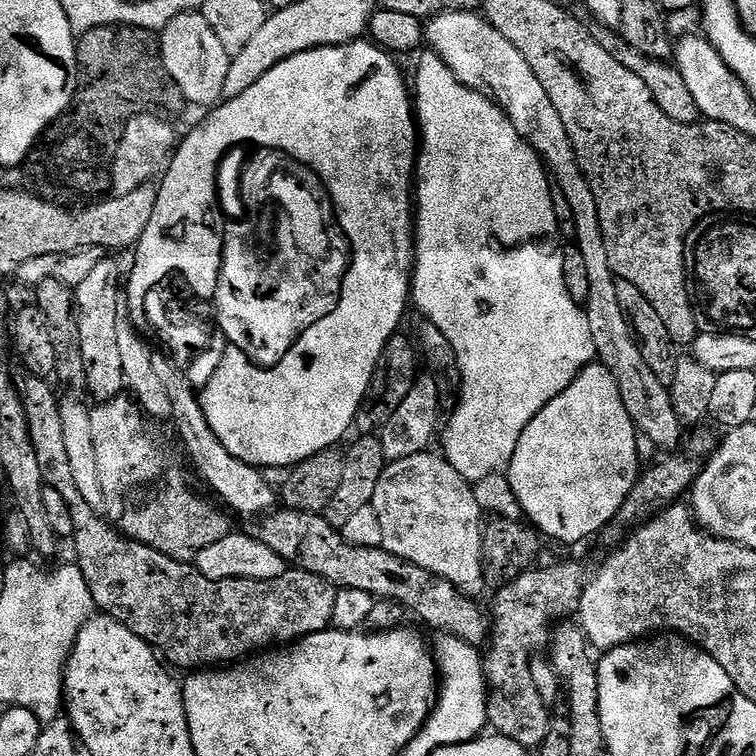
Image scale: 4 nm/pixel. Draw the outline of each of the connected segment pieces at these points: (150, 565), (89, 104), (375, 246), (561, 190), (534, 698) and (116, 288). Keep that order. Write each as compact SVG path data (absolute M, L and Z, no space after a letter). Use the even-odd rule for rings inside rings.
M27 374L21 377L18 380L20 397L24 400L24 413L28 419L30 438L34 442L34 454L38 454L38 466L42 466L42 478L45 485L58 490L58 494L66 498L66 506L70 506L70 518L74 518L74 530L70 537L70 543L76 547L74 564L82 570L82 578L86 578L86 586L90 586L90 594L103 615L114 618L119 624L126 626L126 630L138 634L138 638L155 648L173 669L188 668L187 670L228 666L253 654L272 650L277 646L287 646L303 640L305 636L327 632L332 628L334 598L338 590L330 582L318 578L318 574L285 570L278 578L265 580L211 580L191 563L170 558L154 550L149 544L130 540L113 527L97 509L90 506L90 502L86 502L86 498L82 498L82 493L74 482L70 457L64 445L61 397L56 396L55 390L48 385L51 383L45 377Z
M114 24L95 28L77 39L76 57L80 77L72 105L40 137L40 143L32 149L26 161L28 176L33 184L31 187L45 200L51 200L58 205L68 202L64 200L92 202L103 197L111 189L112 163L116 157L118 142L122 142L122 134L133 118L157 116L169 122L176 122L183 114L184 108L186 109L186 101L182 90L178 90L178 82L174 82L174 78L170 78L170 74L164 68L157 33Z
M353 42L342 44L338 48L321 48L315 52L303 52L294 58L286 58L274 66L246 94L238 94L233 100L225 99L219 106L213 107L212 112L188 137L179 141L173 155L172 163L168 165L168 171L164 173L158 184L156 205L152 220L146 226L142 238L134 245L136 261L132 264L132 273L126 276L126 303L133 313L140 309L144 301L147 287L151 287L156 279L171 268L180 268L192 280L192 285L198 292L208 292L210 286L221 283L220 272L227 269L227 258L232 256L232 250L236 247L248 247L256 242L256 230L261 228L264 232L284 232L288 228L288 220L297 216L302 223L316 224L312 228L312 236L316 239L315 254L308 250L302 250L302 258L306 260L302 264L302 272L308 266L308 314L312 322L300 324L298 330L298 318L292 318L290 324L282 324L278 332L262 332L262 328L254 328L254 340L256 348L268 361L268 368L259 368L244 352L233 351L226 358L226 363L220 366L220 373L216 380L204 384L200 393L200 405L206 414L206 422L210 422L210 430L218 434L218 442L234 454L242 462L252 464L255 468L269 470L268 468L284 468L291 470L301 464L306 458L310 458L319 452L325 452L328 448L337 447L340 439L347 434L356 423L356 415L360 409L362 398L372 381L374 370L378 366L378 358L390 342L390 338L397 335L400 319L404 311L410 308L410 273L414 268L414 173L418 168L418 120L414 115L414 100L410 95L410 88L404 85L404 76L400 68L395 64L389 53L381 50L371 42ZM252 147L265 148L264 160L260 156L252 156ZM317 256L328 256L329 264L316 264Z
M469 10L467 12L442 12L438 16L431 17L431 19L429 19L427 21L427 24L426 24L426 44L427 44L427 47L429 47L429 46L432 47L432 48L429 48L429 49L431 49L431 51L433 53L435 53L435 55L440 56L442 58L442 62L446 62L446 66L451 70L451 72L454 75L456 75L456 77L459 78L459 80L461 80L461 82L465 86L467 86L468 88L475 88L477 90L483 90L485 93L487 93L487 95L491 96L492 99L496 101L496 105L498 105L498 107L500 107L500 109L502 109L502 111L505 112L506 115L510 118L510 122L514 126L514 130L518 130L518 134L520 135L520 137L524 141L526 141L526 143L528 145L530 145L531 148L534 149L536 153L538 153L538 155L540 156L540 159L543 160L544 167L545 167L549 177L551 177L551 179L554 181L554 188L555 188L555 191L558 193L559 199L562 201L562 204L563 204L563 200L562 199L564 199L564 204L565 204L566 207L568 207L569 214L572 215L572 232L573 232L574 235L576 235L576 236L573 236L574 237L574 242L578 246L578 250L582 250L582 259L584 259L584 261L586 261L586 275L588 275L589 278L590 278L590 294L588 295L588 298L587 298L587 301L586 301L586 311L588 313L588 321L590 322L590 338L594 342L594 350L596 351L596 360L606 370L610 370L610 374L614 374L614 382L618 382L618 390L622 394L622 402L626 406L626 414L630 414L630 418L632 419L633 422L636 423L636 429L639 432L639 435L645 436L646 438L650 438L650 442L654 442L656 444L657 449L660 449L660 450L676 450L676 449L679 449L681 447L681 444L682 444L682 436L681 436L681 440L680 440L680 431L682 431L682 425L681 425L680 419L678 418L678 414L674 414L674 402L672 401L672 393L670 391L669 385L663 384L662 382L658 382L657 376L654 375L654 370L650 370L650 366L646 366L646 358L642 358L642 350L638 350L638 342L636 341L635 334L633 334L633 332L632 332L632 327L628 324L628 319L626 318L626 314L622 310L622 306L618 306L618 290L616 289L617 278L614 275L614 273L610 270L610 258L606 258L606 242L605 242L604 239L602 239L602 222L598 222L598 202L594 202L594 190L590 190L590 182L586 182L586 178L582 174L582 170L580 169L580 163L578 162L578 158L574 154L574 146L570 142L570 134L566 134L566 126L562 126L562 118L558 118L558 110L554 110L554 102L550 102L550 94L546 94L545 88L542 87L542 82L538 82L538 77L535 76L534 70L530 70L530 62L526 62L526 58L522 58L522 53L519 52L519 50L517 50L516 47L514 47L514 45L511 44L511 42L506 42L506 38L502 38L502 34L498 34L498 30L493 26L492 23L490 23L490 21L487 18L485 18L483 15L480 15L480 14L477 14L477 16L475 16L476 14L477 13L475 11Z
M552 564L549 568L537 567L524 572L517 580L495 593L496 601L490 608L490 635L483 653L484 679L488 681L488 724L493 733L510 738L529 750L539 749L550 730L550 708L543 704L530 674L533 657L547 649L554 631L554 621L560 622L577 611L580 596L584 593L586 572L576 564Z
M106 258L94 266L94 270L81 284L74 289L76 297L76 317L78 318L78 334L82 337L82 359L86 369L86 392L93 396L93 401L103 402L118 398L125 391L124 371L120 360L118 346L118 306L122 302L122 272L120 264L112 258Z

